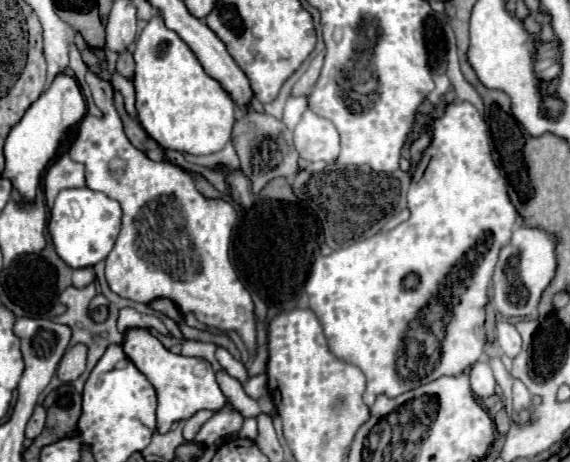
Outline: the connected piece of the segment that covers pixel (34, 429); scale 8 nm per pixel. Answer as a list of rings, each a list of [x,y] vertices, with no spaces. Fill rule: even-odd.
[[[36,406],[32,418],[30,418],[28,424],[26,424],[26,438],[34,440],[34,438],[42,432],[42,428],[44,428],[44,420],[46,420],[46,410],[44,410],[42,406]]]

